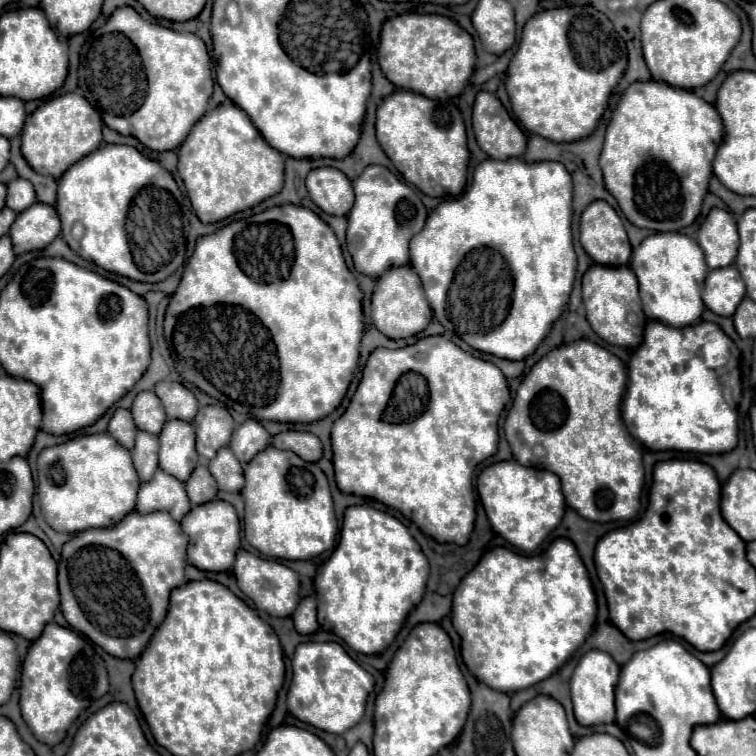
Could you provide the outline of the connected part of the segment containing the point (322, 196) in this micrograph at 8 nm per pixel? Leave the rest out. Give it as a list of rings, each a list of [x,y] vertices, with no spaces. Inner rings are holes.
[[[319,167],[307,175],[311,201],[329,215],[347,215],[353,205],[353,187],[345,173],[335,167]]]

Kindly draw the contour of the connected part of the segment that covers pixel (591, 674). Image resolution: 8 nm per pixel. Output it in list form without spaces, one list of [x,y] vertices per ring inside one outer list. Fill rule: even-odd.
[[[591,649],[577,663],[571,675],[571,701],[579,725],[601,725],[615,721],[615,685],[619,679],[619,665],[605,651]]]

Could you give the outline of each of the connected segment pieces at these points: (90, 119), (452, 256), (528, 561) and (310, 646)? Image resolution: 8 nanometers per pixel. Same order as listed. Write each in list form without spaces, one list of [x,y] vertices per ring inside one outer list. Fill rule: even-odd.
[[[65,93],[45,101],[27,117],[27,125],[21,133],[21,153],[37,173],[59,179],[75,161],[101,145],[101,127],[99,113],[85,97]]]
[[[485,159],[483,163],[479,163],[475,167],[473,181],[471,181],[471,185],[467,187],[467,191],[463,195],[437,205],[429,213],[427,225],[409,243],[411,267],[419,273],[421,281],[423,281],[425,295],[427,295],[427,301],[429,301],[429,305],[433,309],[433,315],[445,329],[449,327],[455,335],[459,335],[473,349],[495,355],[495,357],[501,357],[501,359],[519,361],[519,359],[525,359],[529,353],[533,353],[537,349],[537,345],[549,333],[551,323],[563,313],[563,309],[565,309],[565,305],[569,301],[571,289],[573,289],[573,279],[575,279],[575,269],[577,269],[577,255],[575,255],[575,249],[573,249],[573,235],[571,235],[571,215],[573,215],[573,211],[571,211],[571,189],[573,189],[571,175],[557,161],[527,163],[523,159],[505,159],[505,161]]]
[[[555,539],[550,545],[548,550],[540,555],[521,555],[521,553],[515,553],[515,551],[509,551],[505,547],[495,547],[485,553],[481,557],[481,561],[461,579],[459,587],[455,589],[453,593],[452,608],[451,608],[451,621],[455,631],[461,635],[463,639],[463,645],[461,645],[461,657],[467,665],[467,669],[479,679],[483,681],[485,685],[489,685],[491,689],[495,691],[503,691],[503,693],[515,693],[515,691],[521,691],[521,689],[527,689],[543,679],[547,679],[549,675],[553,675],[571,655],[573,651],[587,639],[590,633],[593,631],[596,622],[597,615],[597,603],[593,589],[591,589],[591,581],[589,581],[589,575],[587,575],[587,569],[575,549],[575,545],[569,541],[569,539]]]
[[[337,641],[301,643],[293,655],[293,679],[287,693],[287,709],[303,723],[339,735],[361,721],[374,685],[371,673],[357,665]]]

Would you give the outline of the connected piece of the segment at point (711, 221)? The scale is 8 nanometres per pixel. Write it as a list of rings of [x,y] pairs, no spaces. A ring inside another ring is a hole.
[[[711,209],[699,227],[697,243],[705,253],[709,269],[731,265],[739,249],[739,235],[733,215],[725,209]]]

